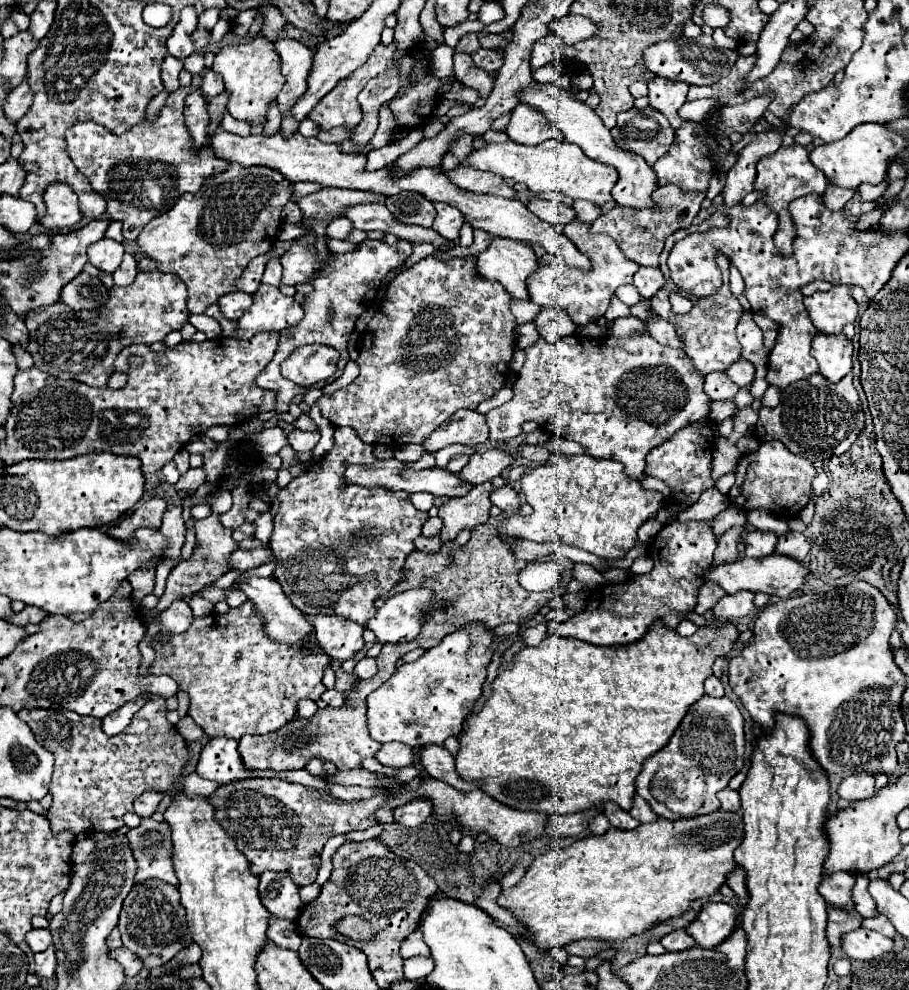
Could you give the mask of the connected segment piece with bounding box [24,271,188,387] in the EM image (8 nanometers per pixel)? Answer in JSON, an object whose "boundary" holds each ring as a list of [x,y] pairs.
{"boundary":[[[138,271],[134,283],[128,287],[114,287],[110,291],[110,301],[102,309],[98,309],[94,315],[76,313],[60,301],[50,307],[40,307],[38,311],[28,311],[24,317],[24,323],[30,331],[28,353],[34,357],[34,367],[38,367],[40,371],[46,371],[58,379],[74,379],[92,387],[100,387],[100,377],[108,371],[114,371],[114,359],[122,347],[132,345],[132,343],[152,345],[154,341],[162,341],[170,331],[182,329],[184,321],[188,321],[186,297],[188,297],[186,285],[176,275],[162,273],[162,271],[148,271],[148,273]]]}

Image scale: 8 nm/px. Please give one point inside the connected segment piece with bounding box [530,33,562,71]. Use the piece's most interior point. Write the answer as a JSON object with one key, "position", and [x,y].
{"position":[542,53]}

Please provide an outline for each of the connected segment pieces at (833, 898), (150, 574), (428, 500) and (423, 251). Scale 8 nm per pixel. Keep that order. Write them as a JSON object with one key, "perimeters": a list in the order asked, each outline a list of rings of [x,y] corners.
{"perimeters":[[[[840,871],[834,873],[832,877],[824,877],[818,891],[826,899],[826,903],[834,909],[844,909],[844,911],[854,911],[854,901],[852,901],[852,887],[854,887],[854,875]]],[[[150,567],[150,569],[136,569],[130,577],[128,577],[128,581],[132,583],[132,601],[136,603],[136,605],[140,605],[140,601],[148,595],[148,593],[152,593],[152,589],[154,589],[154,567]]],[[[414,493],[412,495],[412,505],[418,511],[428,511],[434,505],[434,495],[426,495],[426,493]]],[[[412,243],[412,245],[414,245],[414,251],[412,251],[410,258],[406,259],[404,262],[400,272],[414,265],[418,259],[424,259],[426,255],[432,255],[432,253],[438,251],[438,249],[436,249],[434,245],[430,245],[430,243]]]]}

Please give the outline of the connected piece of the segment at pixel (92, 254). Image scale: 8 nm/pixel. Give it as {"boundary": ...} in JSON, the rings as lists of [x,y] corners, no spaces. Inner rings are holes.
{"boundary":[[[100,239],[98,243],[92,243],[88,247],[90,263],[106,273],[114,273],[120,267],[122,255],[124,255],[124,245],[114,239]]]}

